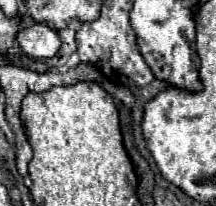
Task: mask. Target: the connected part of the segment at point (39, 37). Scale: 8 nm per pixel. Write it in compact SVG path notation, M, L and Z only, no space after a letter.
M34 24L16 34L20 48L32 58L52 58L60 48L60 38L56 30L46 24Z

